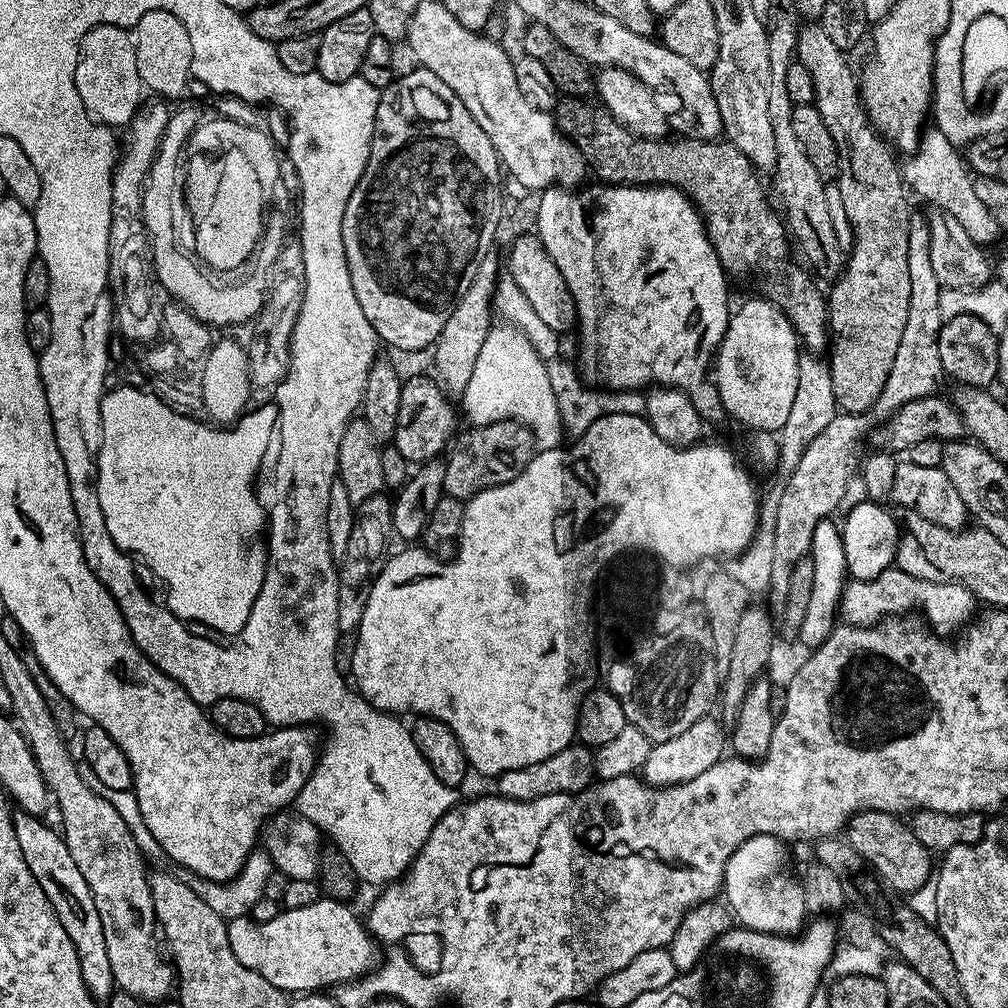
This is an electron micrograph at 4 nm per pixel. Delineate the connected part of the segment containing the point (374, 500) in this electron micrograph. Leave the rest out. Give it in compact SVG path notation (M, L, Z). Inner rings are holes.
M380 493L363 501L358 510L354 530L351 531L349 545L346 546L346 554L340 558L337 572L339 574L338 626L341 633L355 633L359 629L372 583L384 568L388 536L391 537L392 534L392 503L391 499L386 497L387 495Z

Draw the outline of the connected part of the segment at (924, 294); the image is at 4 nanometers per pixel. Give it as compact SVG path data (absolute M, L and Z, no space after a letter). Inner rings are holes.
M914 214L910 218L910 311L906 314L906 326L902 330L902 343L894 366L890 366L890 378L878 402L869 412L840 412L827 423L826 427L808 446L799 459L794 472L789 474L786 490L779 500L778 516L774 529L774 562L771 567L769 586L766 591L767 607L780 614L786 606L789 593L790 574L798 560L812 551L812 539L818 522L829 519L832 511L844 500L848 483L853 483L866 455L865 441L886 418L890 418L906 402L926 398L937 391L944 376L942 358L938 358L938 334L945 318L940 309L941 286L930 263L930 230L923 215Z

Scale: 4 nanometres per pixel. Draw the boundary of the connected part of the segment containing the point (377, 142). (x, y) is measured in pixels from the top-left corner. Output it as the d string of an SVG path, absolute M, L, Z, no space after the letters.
M413 67L413 72L397 75L392 83L380 93L378 110L376 111L376 129L372 135L370 158L366 162L366 170L354 186L354 194L350 194L350 202L346 202L346 214L342 218L342 242L348 255L348 269L350 270L350 282L354 286L354 296L358 298L358 306L362 306L362 312L374 326L377 337L384 340L392 348L401 348L404 352L416 352L419 348L427 349L435 345L442 326L446 326L446 318L450 318L452 306L458 299L458 285L461 283L460 275L469 271L470 265L477 259L481 251L480 244L488 244L497 235L501 227L500 220L500 176L502 177L502 165L500 155L494 150L494 142L474 122L474 114L466 110L464 103L428 68Z

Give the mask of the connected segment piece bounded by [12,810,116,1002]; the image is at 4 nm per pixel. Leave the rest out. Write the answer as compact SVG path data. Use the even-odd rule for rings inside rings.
M12 812L12 825L18 838L18 847L22 850L22 858L26 858L26 866L30 866L34 882L42 886L42 894L46 894L50 906L54 906L54 914L58 914L58 922L62 922L70 942L74 942L74 950L82 966L82 980L86 982L96 1001L107 1001L116 988L116 983L114 970L110 970L106 934L102 934L102 918L98 918L98 906L94 906L94 894L90 894L90 886L86 886L86 878L82 878L63 835L57 829L55 832L50 825L43 824L44 822L41 817L32 816L28 812Z

